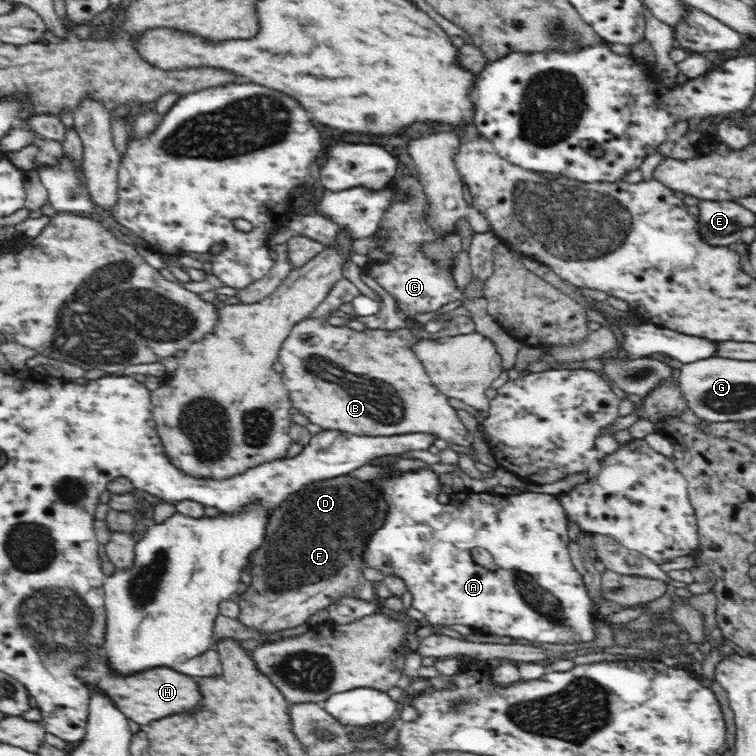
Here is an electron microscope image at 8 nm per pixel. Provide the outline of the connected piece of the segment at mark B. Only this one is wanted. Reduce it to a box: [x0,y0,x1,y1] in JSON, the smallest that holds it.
[277,316,474,450]

